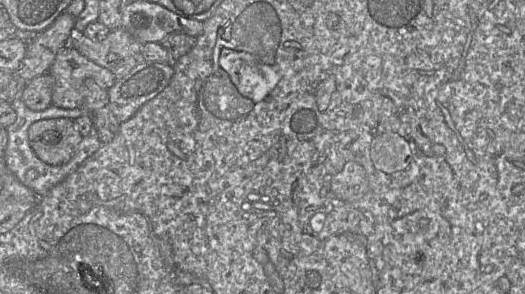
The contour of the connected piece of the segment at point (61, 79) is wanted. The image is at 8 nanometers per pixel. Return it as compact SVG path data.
M66 45L48 71L54 77L52 105L63 109L84 107L84 82L91 78L109 89L116 82L110 69L83 56L74 46Z

